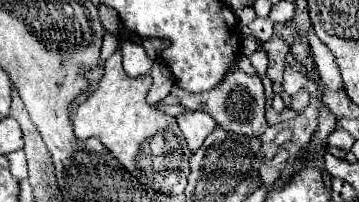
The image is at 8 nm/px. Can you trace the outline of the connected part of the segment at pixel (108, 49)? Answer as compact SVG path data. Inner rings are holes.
M105 32L103 44L100 51L99 67L104 67L105 61L113 55L119 44L119 36L110 32Z

